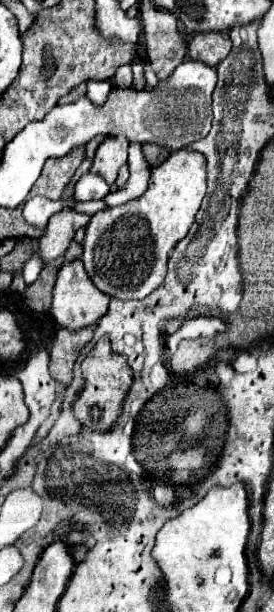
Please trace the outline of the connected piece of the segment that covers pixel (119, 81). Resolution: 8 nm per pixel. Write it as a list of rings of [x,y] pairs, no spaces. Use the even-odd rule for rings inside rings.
[[[128,64],[120,66],[118,72],[112,76],[112,84],[116,88],[128,88],[128,86],[132,86],[132,68]]]

